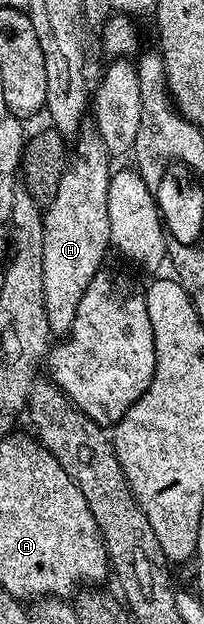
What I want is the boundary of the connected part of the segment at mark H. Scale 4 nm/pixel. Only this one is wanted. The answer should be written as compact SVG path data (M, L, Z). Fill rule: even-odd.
M95 134L86 135L74 147L75 158L65 170L58 193L54 193L54 201L44 211L42 289L48 330L53 336L58 335L56 337L68 335L83 293L91 279L102 270L103 263L100 262L110 251L110 220L107 216L110 152ZM76 155L80 159L76 159Z

